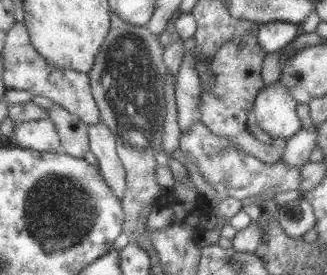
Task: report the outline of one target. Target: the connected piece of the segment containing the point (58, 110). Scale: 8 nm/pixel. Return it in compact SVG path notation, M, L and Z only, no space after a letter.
M57 104L49 108L49 119L57 124L65 153L82 158L91 151L90 124Z

